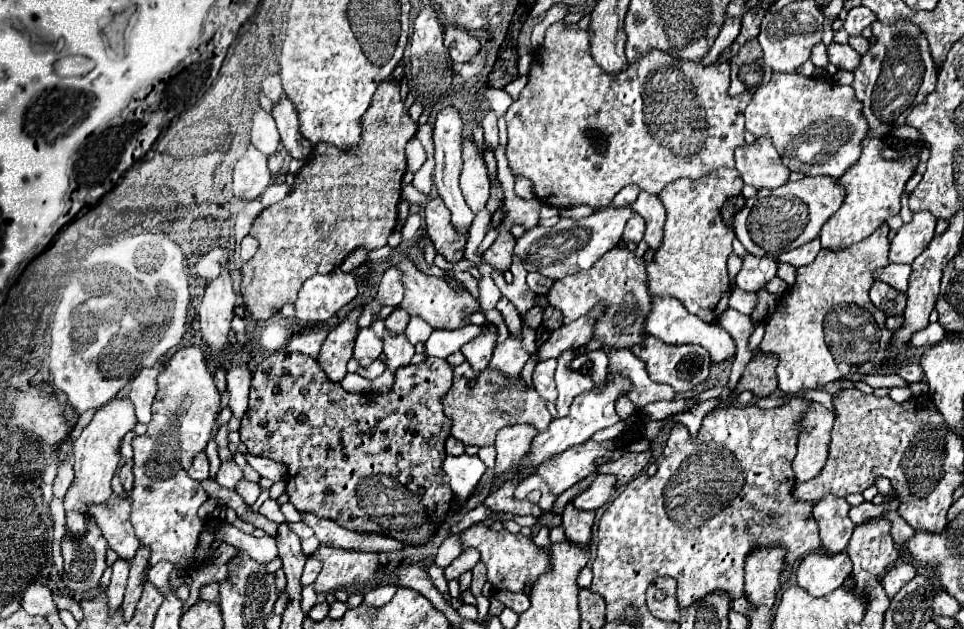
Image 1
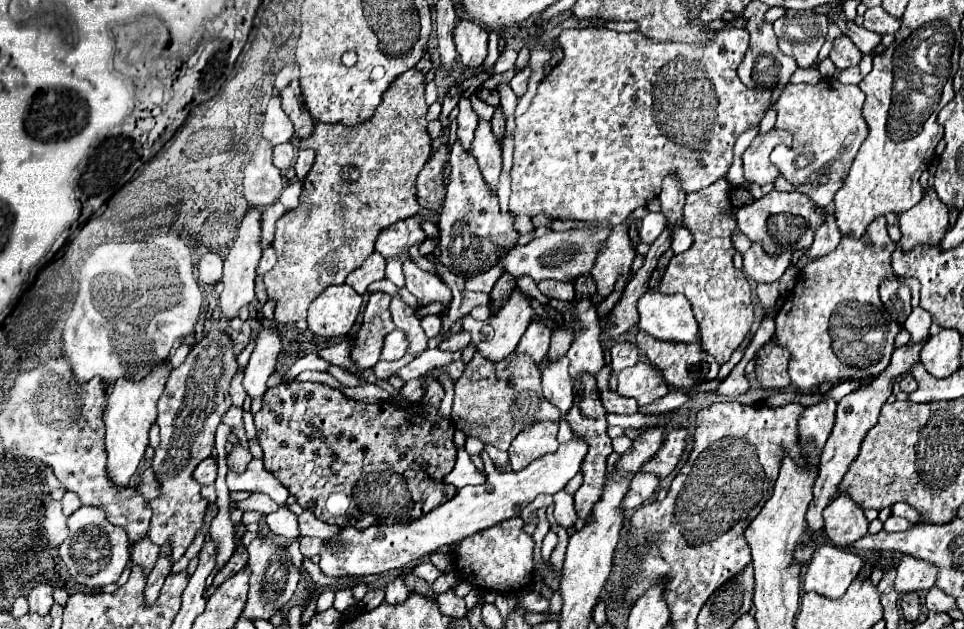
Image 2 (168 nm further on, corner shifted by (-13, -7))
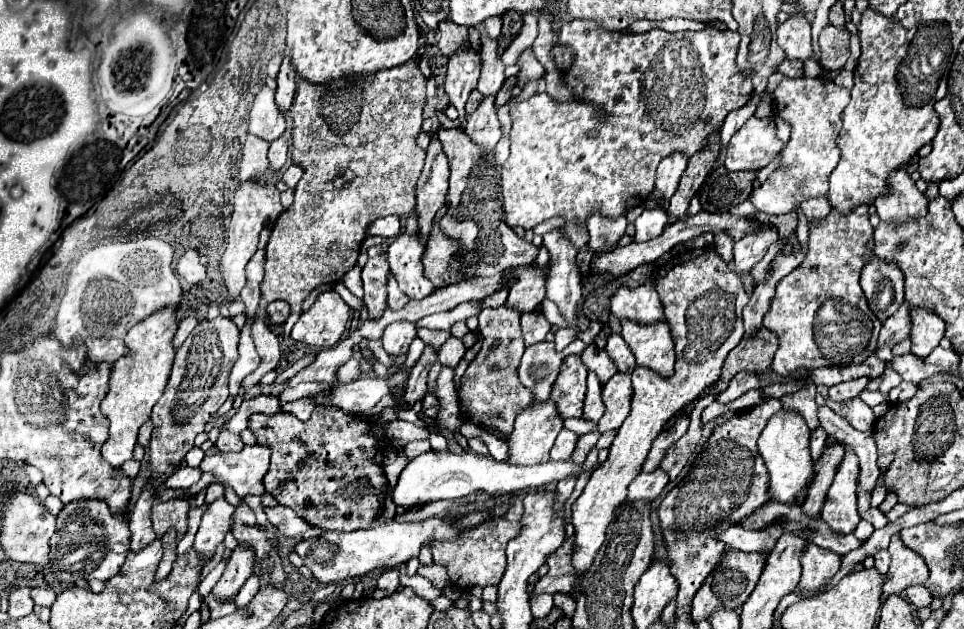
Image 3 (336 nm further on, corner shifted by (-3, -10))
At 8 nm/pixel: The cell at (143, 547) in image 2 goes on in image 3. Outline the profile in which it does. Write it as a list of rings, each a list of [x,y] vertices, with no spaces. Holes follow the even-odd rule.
[[[144,486],[138,502],[134,504],[134,510],[128,518],[128,526],[130,526],[130,532],[132,532],[132,544],[130,544],[130,550],[138,552],[142,548],[146,548],[154,538],[154,530],[152,530],[152,522],[150,522],[150,508],[152,508],[152,502],[156,500],[156,496],[152,494],[152,490],[148,486]]]

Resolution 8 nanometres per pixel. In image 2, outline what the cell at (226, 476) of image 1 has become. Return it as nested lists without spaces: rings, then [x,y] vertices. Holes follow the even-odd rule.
[[[240,443],[234,445],[234,449],[228,453],[228,465],[236,471],[244,471],[244,467],[248,465],[248,461],[252,461],[252,455],[246,447],[242,447]]]

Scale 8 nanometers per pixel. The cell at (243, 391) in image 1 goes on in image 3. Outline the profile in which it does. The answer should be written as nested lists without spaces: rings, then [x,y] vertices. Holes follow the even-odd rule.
[[[258,318],[252,324],[252,340],[254,340],[256,352],[260,356],[260,366],[242,380],[242,386],[240,386],[242,390],[250,390],[252,386],[256,386],[266,372],[270,372],[270,370],[276,368],[276,364],[280,360],[280,344],[278,344],[278,338],[270,330],[270,326],[268,326],[266,320],[260,320]]]

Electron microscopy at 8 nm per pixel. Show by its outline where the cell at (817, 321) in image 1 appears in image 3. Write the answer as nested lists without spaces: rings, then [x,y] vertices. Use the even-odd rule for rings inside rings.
[[[858,206],[846,216],[832,210],[824,224],[810,226],[808,254],[796,270],[778,282],[770,312],[764,318],[764,328],[780,340],[772,362],[772,370],[780,378],[790,378],[798,370],[862,364],[874,354],[882,324],[868,308],[858,282],[872,248],[874,228],[868,220],[868,206]]]

